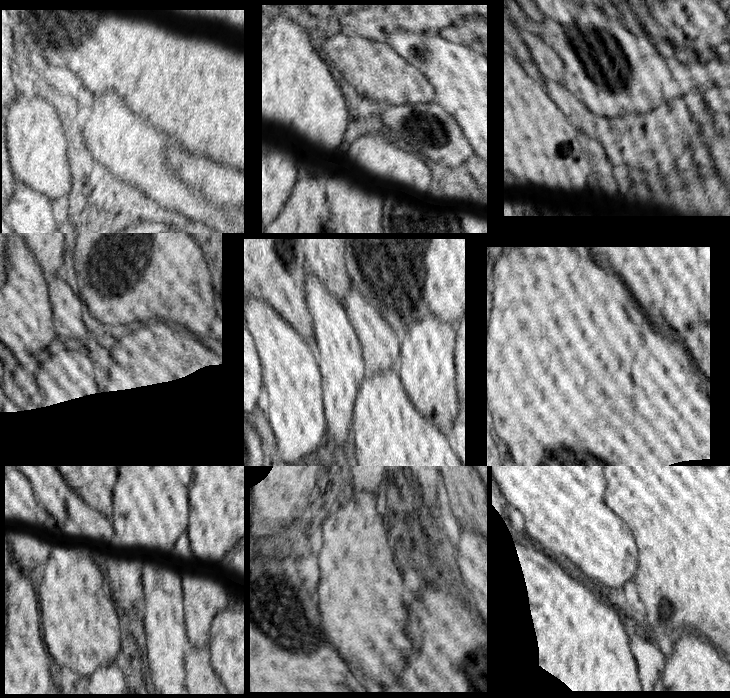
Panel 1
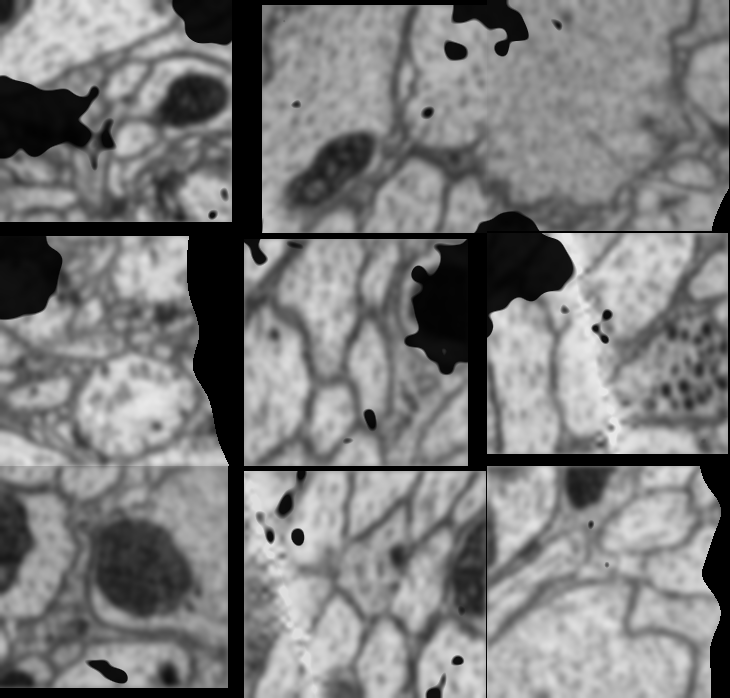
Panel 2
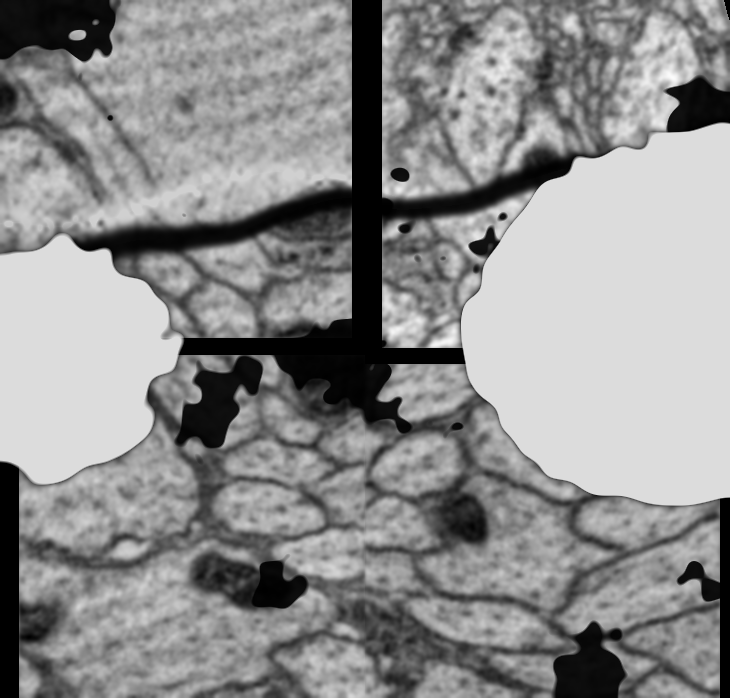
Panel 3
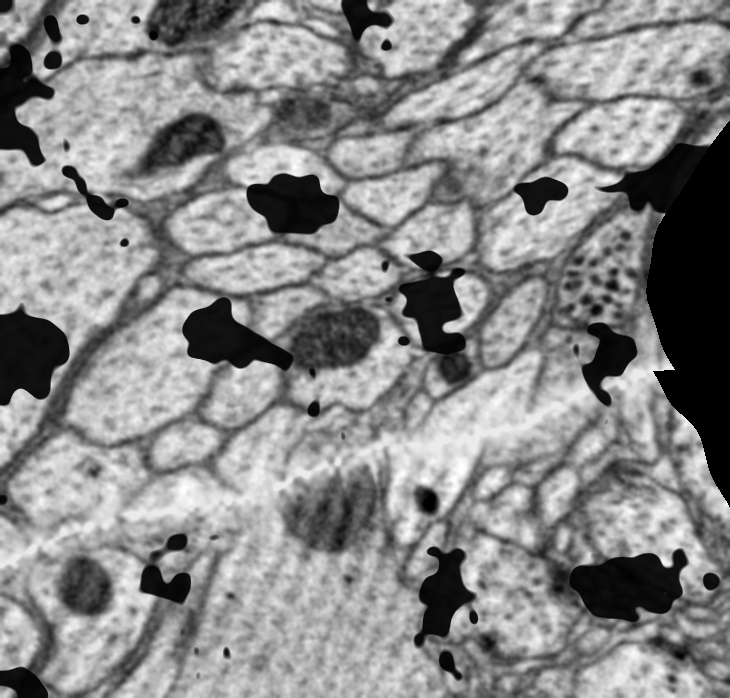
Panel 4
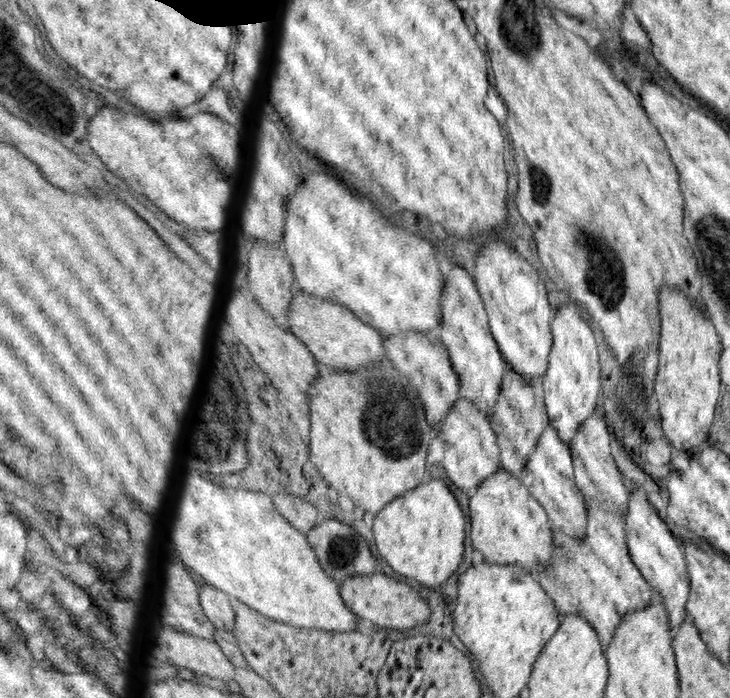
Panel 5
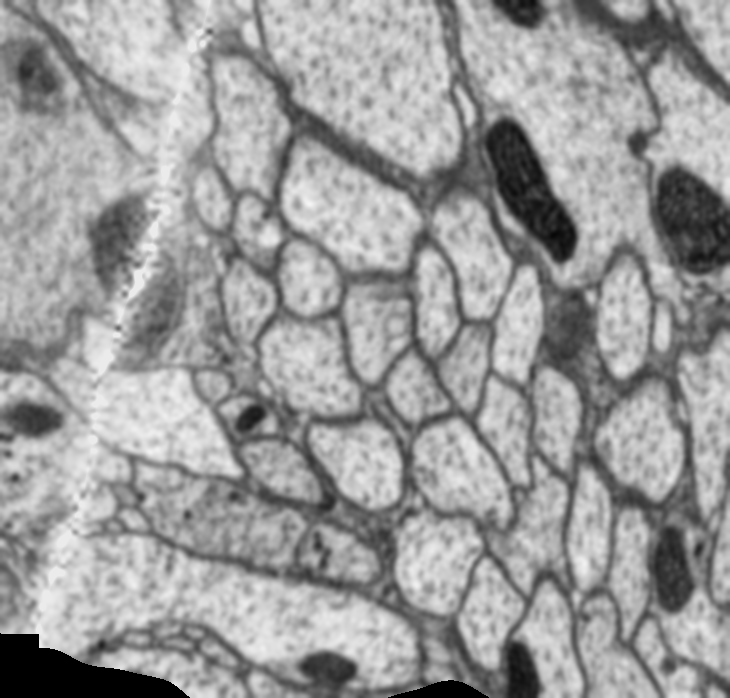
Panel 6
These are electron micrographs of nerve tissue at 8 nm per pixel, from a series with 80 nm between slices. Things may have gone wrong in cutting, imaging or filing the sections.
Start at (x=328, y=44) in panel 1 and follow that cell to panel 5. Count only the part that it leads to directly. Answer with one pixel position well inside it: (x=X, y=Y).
(x=388, y=604)

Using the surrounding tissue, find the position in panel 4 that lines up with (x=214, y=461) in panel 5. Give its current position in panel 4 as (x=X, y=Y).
(x=370, y=485)

